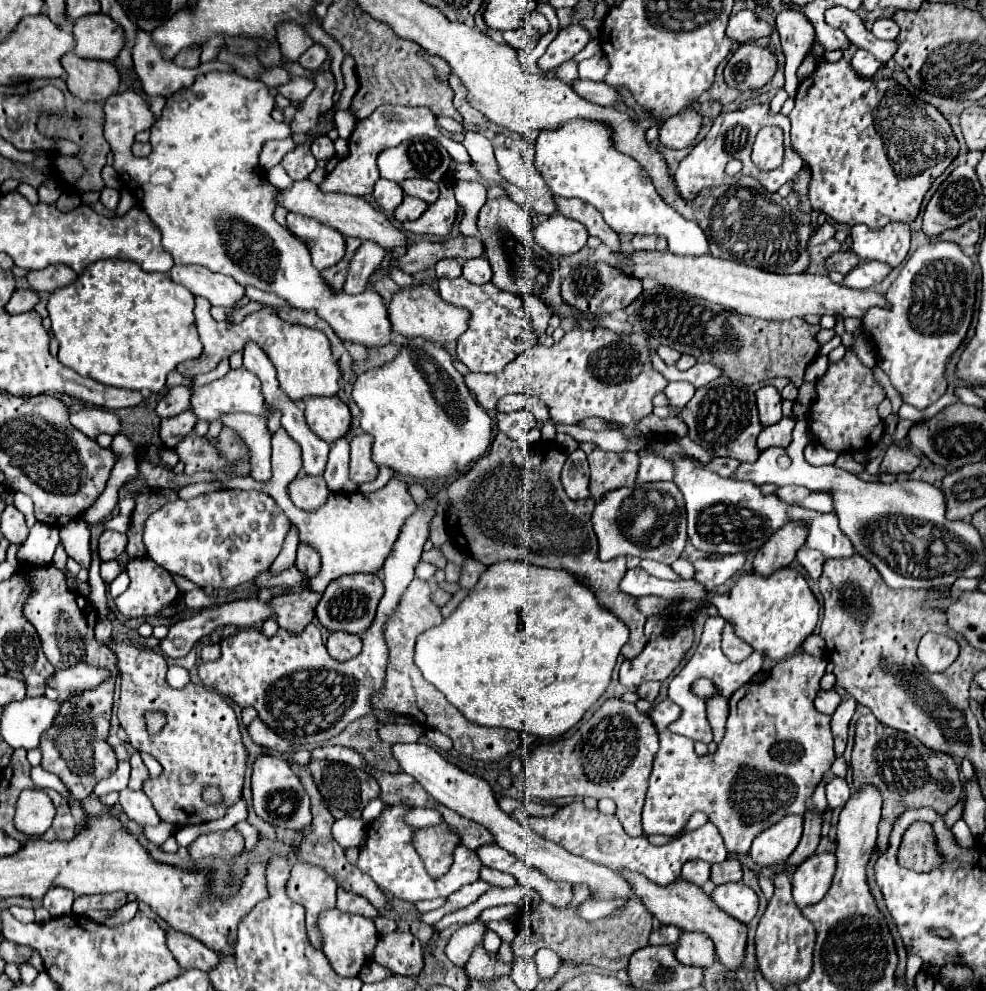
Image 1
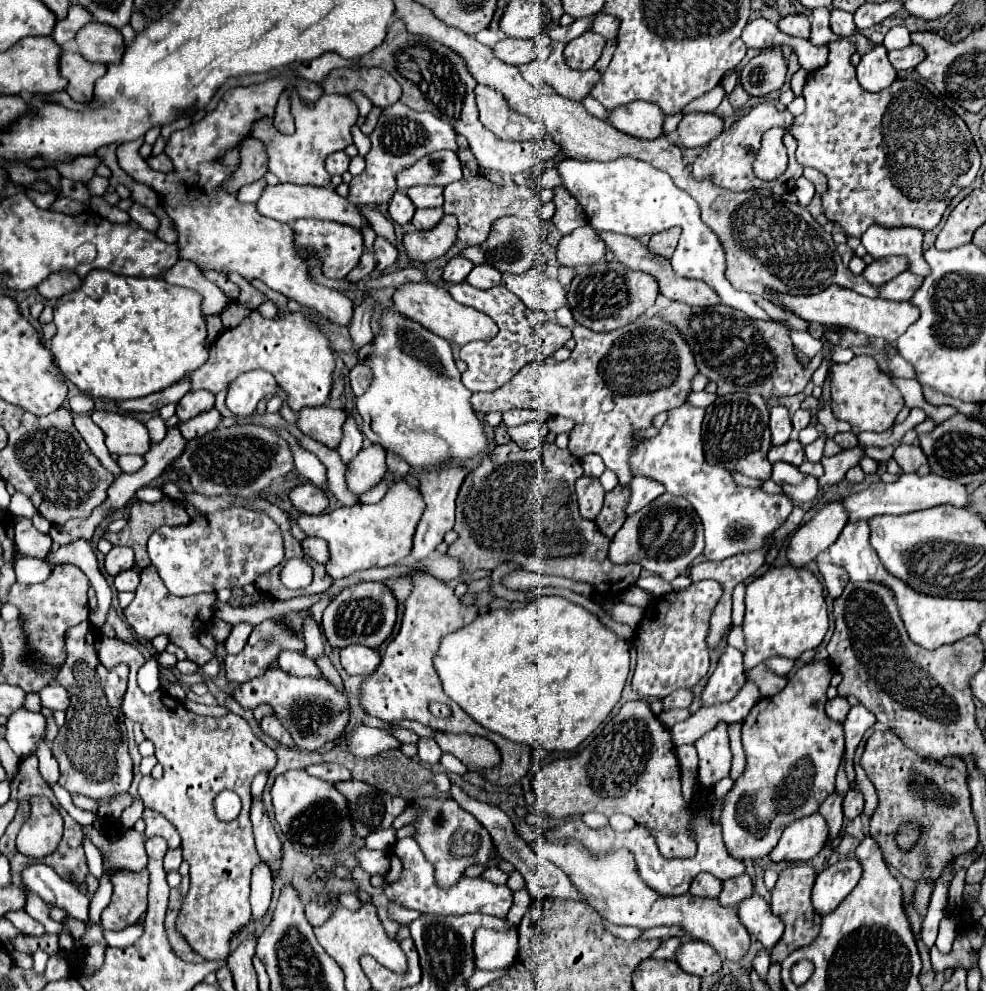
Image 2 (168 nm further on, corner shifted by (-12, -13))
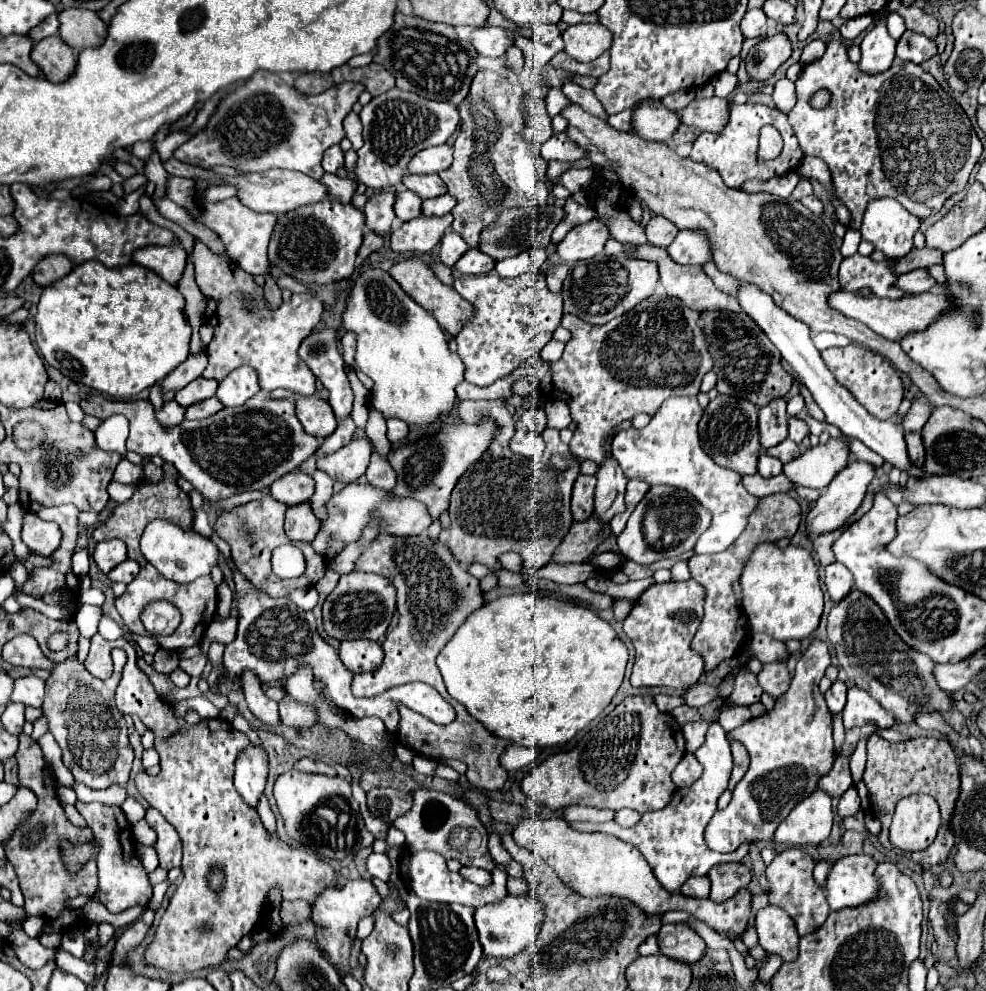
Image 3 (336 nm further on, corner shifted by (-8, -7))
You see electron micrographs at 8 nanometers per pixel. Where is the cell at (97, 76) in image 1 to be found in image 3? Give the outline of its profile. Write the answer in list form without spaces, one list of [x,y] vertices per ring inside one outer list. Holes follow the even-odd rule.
[[[58,35],[38,41],[30,57],[40,67],[42,75],[52,83],[64,81],[76,67],[76,51],[68,47]]]

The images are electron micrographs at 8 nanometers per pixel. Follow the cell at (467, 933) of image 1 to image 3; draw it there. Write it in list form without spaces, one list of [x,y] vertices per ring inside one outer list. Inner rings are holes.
[[[508,893],[502,901],[478,907],[474,911],[474,921],[476,921],[476,929],[480,935],[484,955],[512,957],[512,955],[520,953],[532,937],[538,935],[540,925],[544,923],[544,905],[538,899],[530,897],[530,893],[512,895],[512,897]]]

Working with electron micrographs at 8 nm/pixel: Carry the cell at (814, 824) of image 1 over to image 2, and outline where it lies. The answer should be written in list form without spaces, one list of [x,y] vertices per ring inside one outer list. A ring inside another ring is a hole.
[[[832,793],[822,805],[820,805],[820,815],[824,815],[828,823],[828,843],[840,833],[844,817],[842,817],[842,795]]]

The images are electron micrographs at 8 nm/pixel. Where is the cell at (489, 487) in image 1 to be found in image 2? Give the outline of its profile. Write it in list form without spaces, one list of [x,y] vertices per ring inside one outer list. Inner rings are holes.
[[[516,443],[498,445],[490,451],[484,461],[466,475],[458,499],[456,499],[456,525],[454,531],[458,539],[448,547],[448,555],[464,563],[466,575],[486,569],[494,571],[506,561],[518,563],[526,571],[540,575],[560,575],[574,581],[584,581],[596,589],[598,595],[608,597],[632,587],[640,575],[638,563],[614,565],[606,557],[608,539],[600,535],[594,521],[582,519],[578,513],[578,501],[574,493],[574,481],[582,477],[580,459],[576,459],[568,449],[558,449],[556,445],[546,445],[540,451],[524,451]]]

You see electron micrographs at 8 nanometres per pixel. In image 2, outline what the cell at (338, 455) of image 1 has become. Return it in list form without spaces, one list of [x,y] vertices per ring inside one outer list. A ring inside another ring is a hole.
[[[348,417],[348,421],[344,423],[344,437],[338,445],[338,453],[344,465],[352,463],[352,459],[358,455],[358,451],[362,449],[362,433],[356,427],[356,421],[352,417]]]

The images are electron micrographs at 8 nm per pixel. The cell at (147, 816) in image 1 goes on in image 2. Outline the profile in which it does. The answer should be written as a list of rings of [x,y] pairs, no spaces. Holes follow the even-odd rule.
[[[146,809],[142,819],[146,821],[146,831],[144,835],[162,835],[166,841],[168,841],[168,847],[170,849],[176,849],[180,847],[180,835],[178,831],[174,829],[174,825],[160,813],[152,811],[152,809]]]

